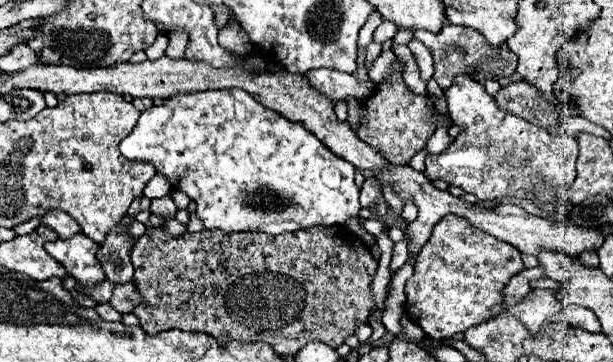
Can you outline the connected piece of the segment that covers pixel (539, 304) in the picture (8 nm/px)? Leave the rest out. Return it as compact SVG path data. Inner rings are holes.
M531 290L517 306L509 308L509 312L515 314L531 334L539 334L561 306L555 290Z

